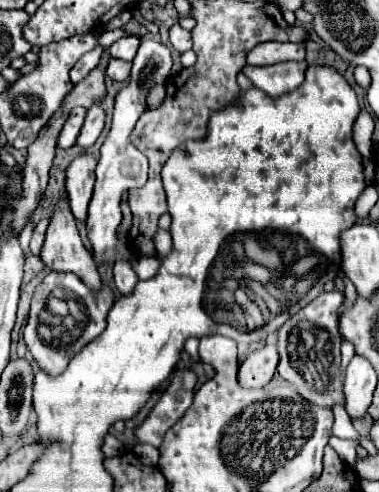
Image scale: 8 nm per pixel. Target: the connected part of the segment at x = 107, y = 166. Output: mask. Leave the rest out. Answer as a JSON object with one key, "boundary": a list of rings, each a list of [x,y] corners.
{"boundary":[[[144,38],[134,60],[132,60],[132,74],[130,74],[130,82],[126,86],[122,86],[122,90],[116,94],[116,106],[114,106],[114,116],[112,116],[112,126],[110,132],[100,148],[100,160],[96,166],[96,186],[94,186],[94,196],[90,200],[90,208],[88,208],[88,220],[86,220],[86,228],[88,228],[88,238],[94,250],[94,260],[96,264],[102,264],[104,260],[116,262],[118,258],[124,256],[126,246],[120,244],[116,240],[116,228],[120,226],[122,220],[122,212],[120,212],[120,200],[122,194],[128,192],[130,188],[140,188],[146,184],[146,176],[148,176],[148,160],[146,156],[130,142],[130,134],[138,122],[138,118],[142,116],[142,112],[148,108],[146,104],[146,96],[148,92],[158,86],[158,84],[166,84],[166,80],[170,78],[170,70],[172,70],[172,56],[170,50],[164,46],[162,52],[162,42],[156,42],[152,38]]]}

